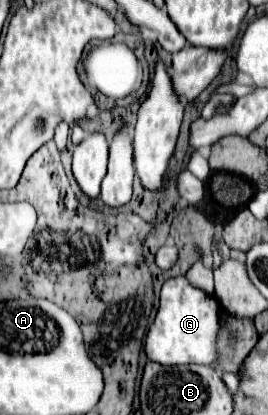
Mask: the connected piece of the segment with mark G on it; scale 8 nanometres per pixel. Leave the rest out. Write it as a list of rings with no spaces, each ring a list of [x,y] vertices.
[[[186,277],[168,279],[160,291],[160,305],[154,323],[146,331],[144,341],[146,359],[160,365],[182,365],[182,363],[210,365],[216,359],[220,313],[222,305],[218,303],[218,299],[192,287]]]

